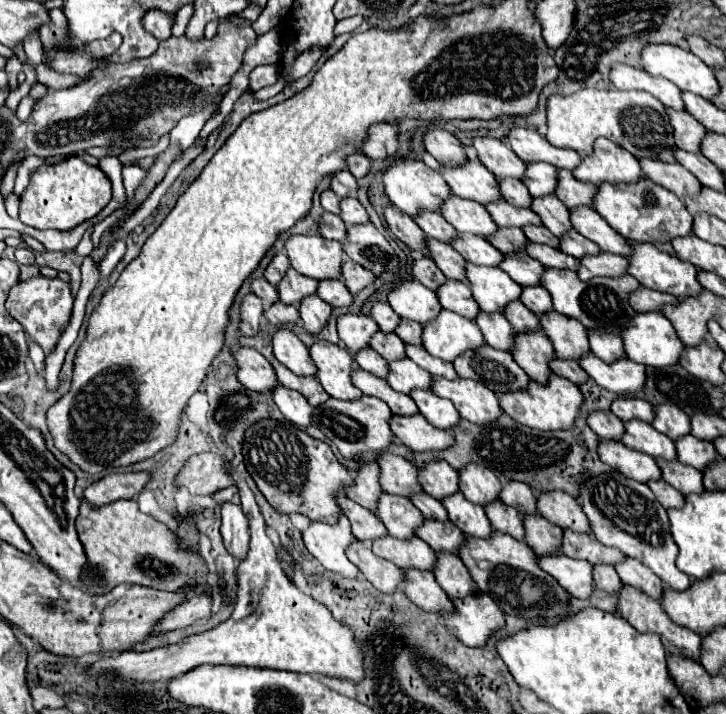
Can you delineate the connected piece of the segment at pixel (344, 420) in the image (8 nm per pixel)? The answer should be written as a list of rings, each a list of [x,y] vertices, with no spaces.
[[[362,396],[360,400],[352,400],[352,402],[330,398],[312,412],[314,426],[318,426],[324,432],[324,436],[332,440],[332,444],[340,450],[340,454],[346,460],[354,460],[356,456],[362,456],[366,452],[380,454],[388,450],[388,446],[394,444],[388,418],[392,418],[392,410],[388,408],[388,404],[372,396]]]

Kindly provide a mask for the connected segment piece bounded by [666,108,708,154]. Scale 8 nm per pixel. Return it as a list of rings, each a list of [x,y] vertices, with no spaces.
[[[666,108],[666,112],[670,116],[670,124],[674,126],[674,138],[678,148],[692,154],[700,154],[700,140],[704,140],[708,130],[702,124],[696,124],[696,118],[688,116],[686,110],[676,112]]]

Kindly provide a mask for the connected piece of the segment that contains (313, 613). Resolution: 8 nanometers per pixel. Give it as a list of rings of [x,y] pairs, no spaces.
[[[230,470],[240,488],[242,510],[250,522],[250,544],[246,558],[238,564],[238,602],[232,616],[216,628],[192,634],[174,646],[154,648],[148,652],[128,650],[120,652],[116,658],[98,660],[86,672],[90,678],[100,676],[102,672],[110,672],[124,684],[136,684],[170,680],[202,664],[240,664],[308,674],[318,672],[352,682],[362,680],[362,652],[354,642],[352,632],[336,622],[324,604],[304,594],[286,576],[278,560],[278,552],[272,540],[266,536],[266,522],[260,514],[254,494],[236,474],[236,470]]]

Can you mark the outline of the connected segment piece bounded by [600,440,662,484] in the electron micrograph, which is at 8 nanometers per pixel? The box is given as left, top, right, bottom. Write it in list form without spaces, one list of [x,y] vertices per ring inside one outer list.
[[[602,440],[600,442],[600,460],[604,464],[612,466],[614,470],[622,472],[624,476],[628,476],[636,482],[642,482],[642,484],[648,484],[652,480],[662,480],[662,472],[652,456],[630,450],[620,442]]]

